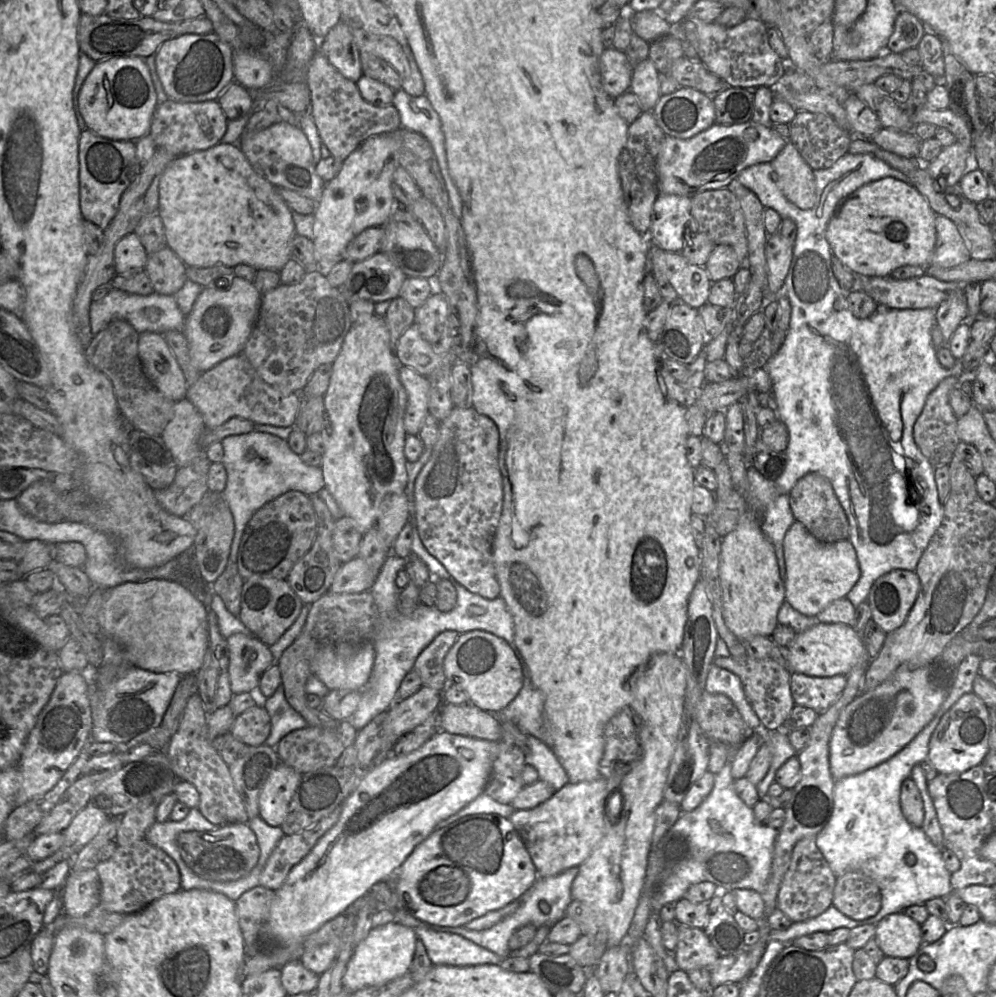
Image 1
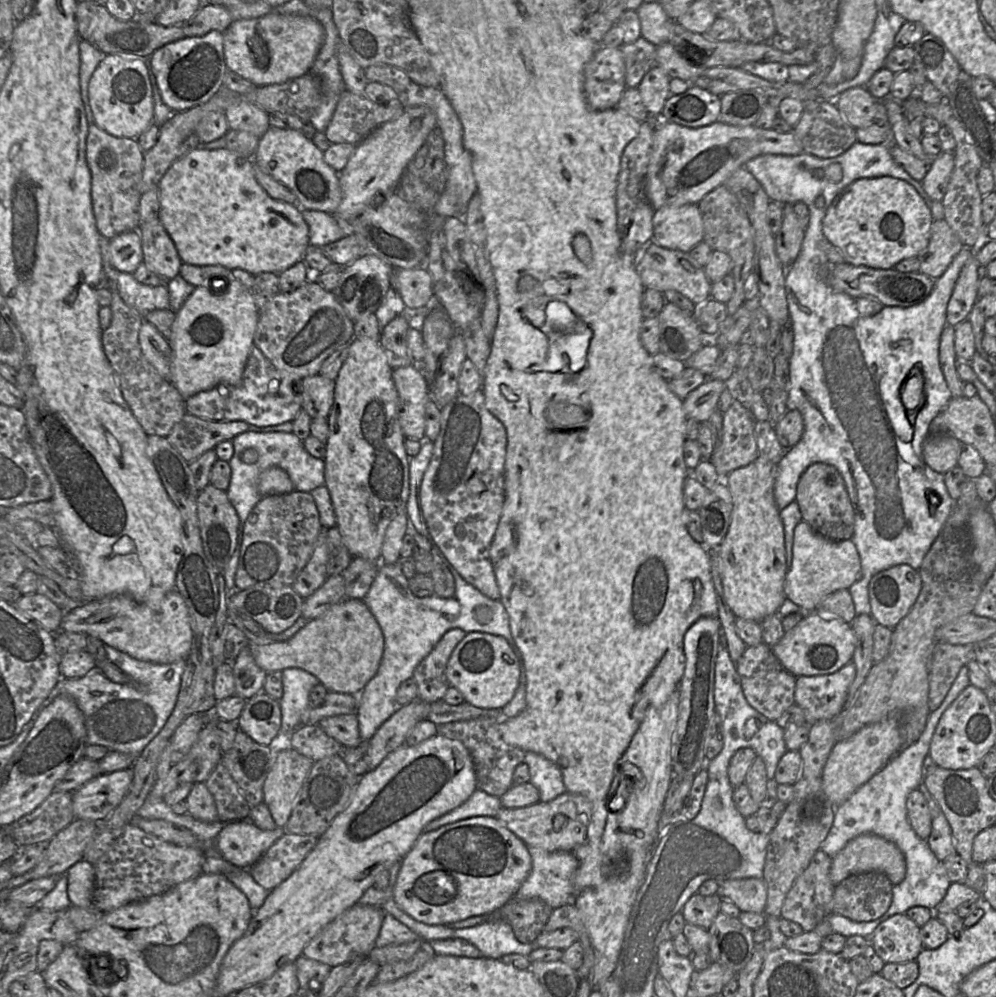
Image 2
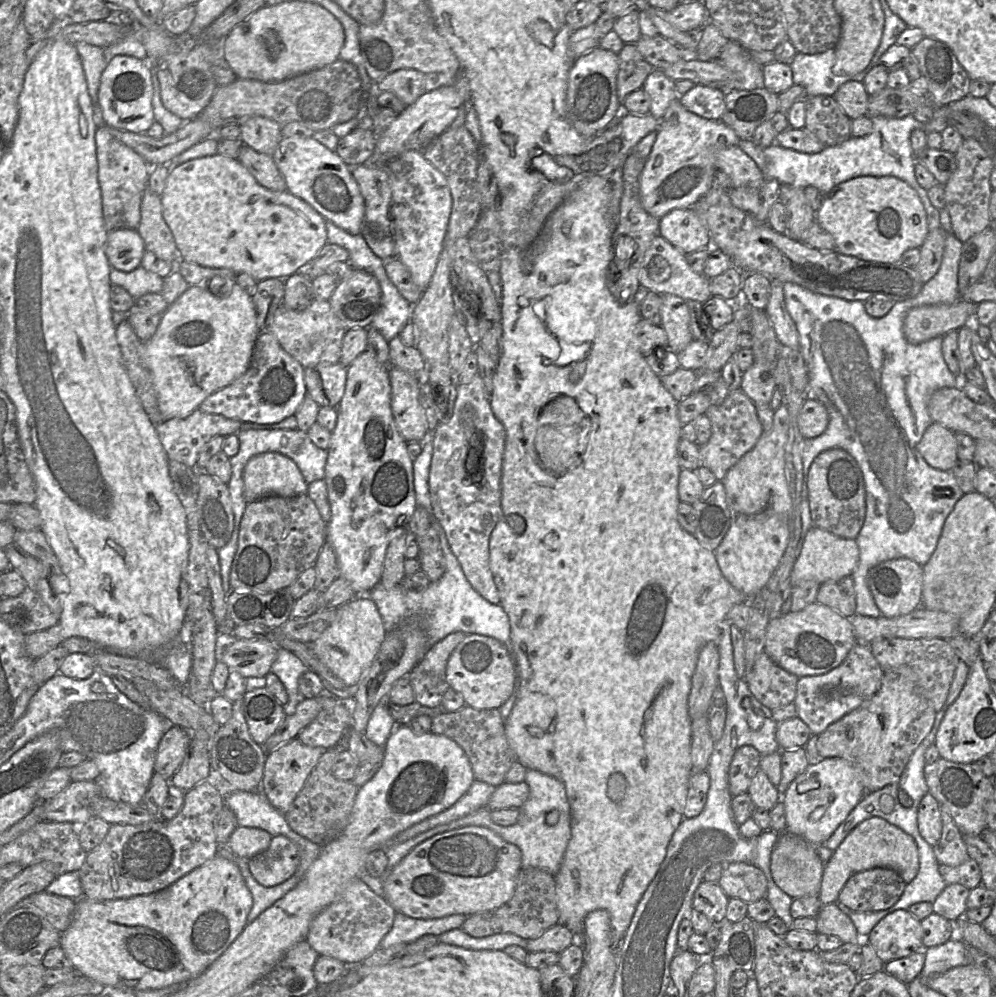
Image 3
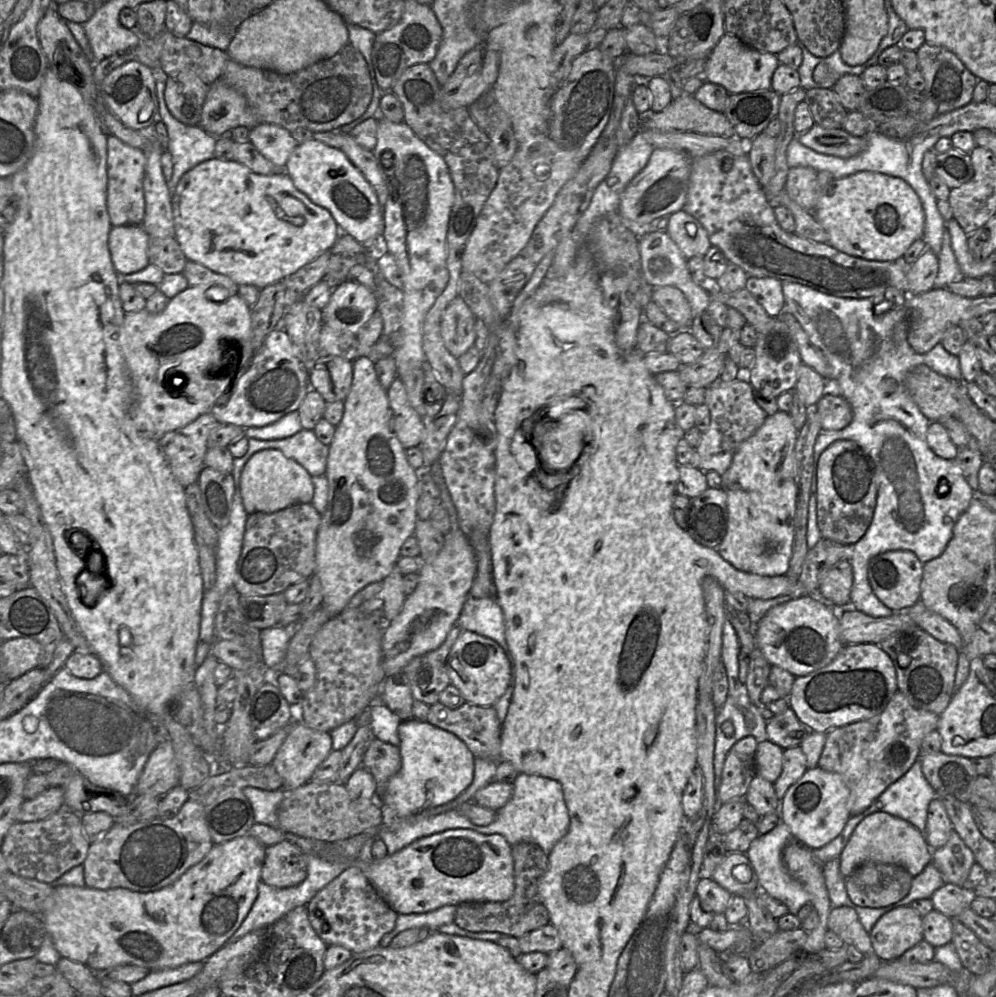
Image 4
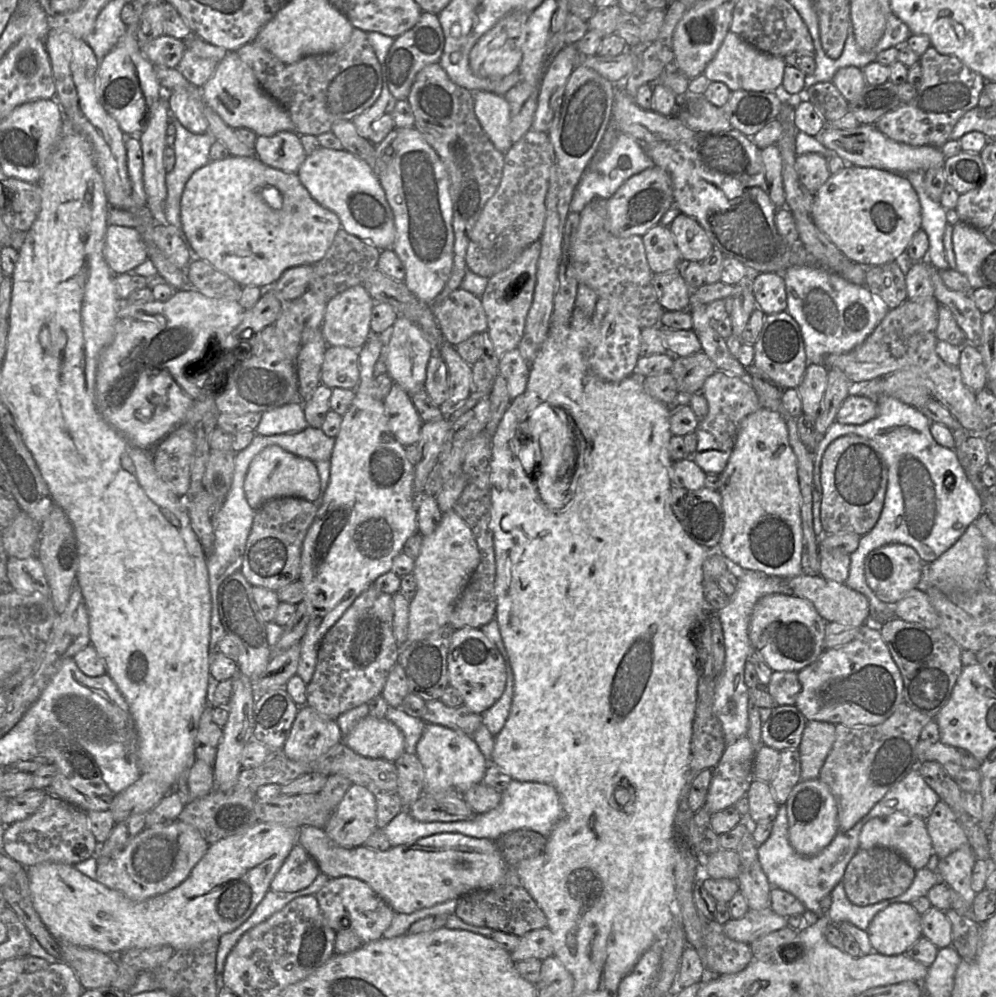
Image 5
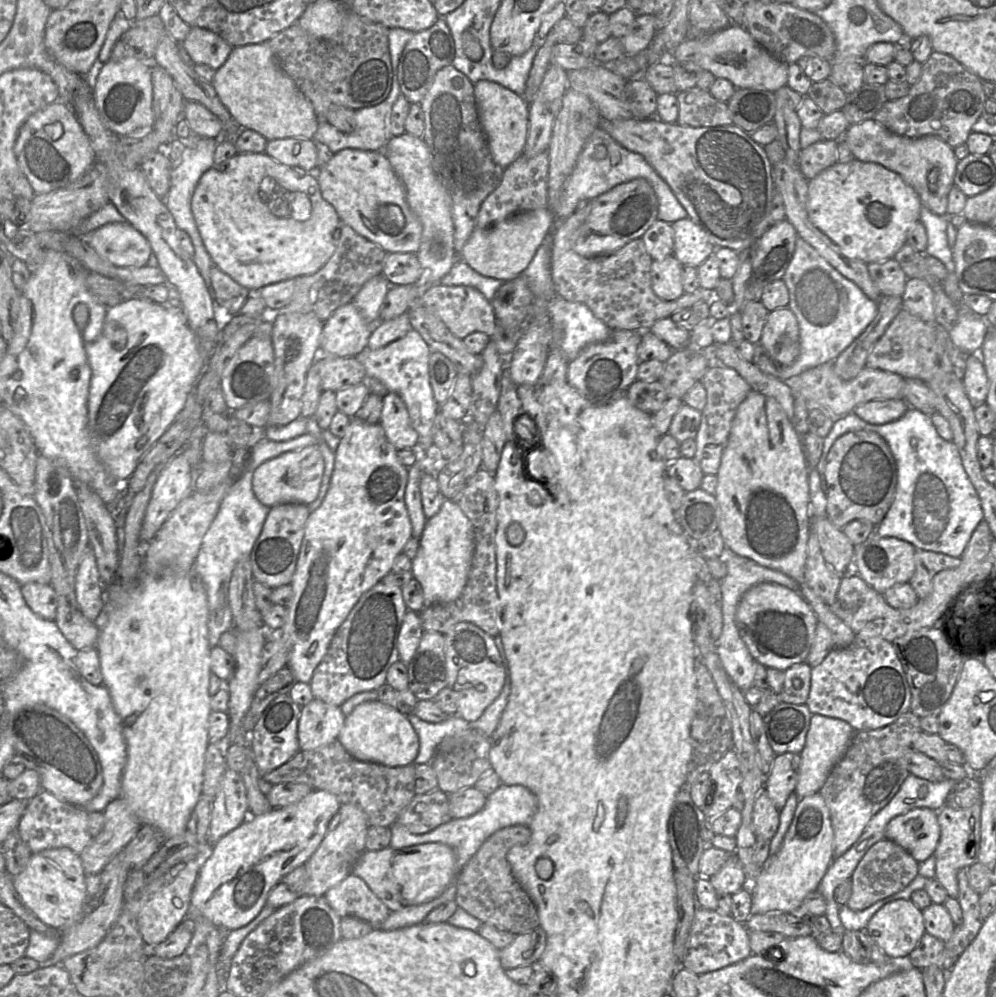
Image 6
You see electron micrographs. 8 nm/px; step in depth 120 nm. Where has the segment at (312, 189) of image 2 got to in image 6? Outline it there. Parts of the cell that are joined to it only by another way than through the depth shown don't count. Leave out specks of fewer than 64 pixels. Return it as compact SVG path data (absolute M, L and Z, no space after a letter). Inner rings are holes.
M346 148L315 170L322 197L336 210L340 220L357 234L380 246L385 252L413 252L419 249L422 225L410 209L405 188L382 151Z

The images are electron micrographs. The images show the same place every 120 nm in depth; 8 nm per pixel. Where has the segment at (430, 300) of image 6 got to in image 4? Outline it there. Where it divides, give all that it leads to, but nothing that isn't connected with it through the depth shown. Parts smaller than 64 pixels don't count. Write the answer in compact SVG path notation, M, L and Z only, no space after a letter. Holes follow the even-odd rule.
M459 295L442 314L441 336L447 350L457 359L476 341L477 318Z

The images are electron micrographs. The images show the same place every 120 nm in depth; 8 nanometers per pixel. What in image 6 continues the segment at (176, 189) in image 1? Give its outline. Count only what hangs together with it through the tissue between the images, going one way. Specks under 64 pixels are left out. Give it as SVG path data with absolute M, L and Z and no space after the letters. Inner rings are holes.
M265 152L237 153L224 166L208 169L195 188L191 211L214 265L249 291L314 274L332 256L338 241L340 218L322 197L315 172L298 171L275 161Z

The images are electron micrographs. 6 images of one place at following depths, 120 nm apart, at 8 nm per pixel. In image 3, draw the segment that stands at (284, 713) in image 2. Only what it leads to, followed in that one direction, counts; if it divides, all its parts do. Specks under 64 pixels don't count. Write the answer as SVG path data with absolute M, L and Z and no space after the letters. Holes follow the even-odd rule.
M278 647L276 659L271 666L271 673L277 675L286 689L288 701L283 706L285 715L293 714L303 700L303 696L298 690L298 681L307 670L308 667L296 655Z

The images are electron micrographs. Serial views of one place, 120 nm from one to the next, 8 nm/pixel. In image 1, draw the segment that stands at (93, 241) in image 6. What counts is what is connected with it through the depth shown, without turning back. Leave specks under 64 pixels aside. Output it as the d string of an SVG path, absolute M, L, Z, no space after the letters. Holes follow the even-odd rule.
M135 232L124 236L115 246L115 273L120 275L128 270L145 269L147 256L148 254Z

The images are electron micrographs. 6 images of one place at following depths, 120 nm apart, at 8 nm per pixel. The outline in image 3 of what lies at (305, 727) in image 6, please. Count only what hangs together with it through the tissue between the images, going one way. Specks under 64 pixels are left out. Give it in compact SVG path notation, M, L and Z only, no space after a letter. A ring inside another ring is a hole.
M295 738L267 753L262 778L262 791L274 808L286 815L325 751L321 747L307 746Z

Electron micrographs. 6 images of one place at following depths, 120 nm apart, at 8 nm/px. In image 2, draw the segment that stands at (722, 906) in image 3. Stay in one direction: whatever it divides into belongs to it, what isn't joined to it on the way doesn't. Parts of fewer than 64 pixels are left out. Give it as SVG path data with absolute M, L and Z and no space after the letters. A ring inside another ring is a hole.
M696 893L685 903L681 913L686 923L708 930L720 912L722 900L719 893L710 896Z

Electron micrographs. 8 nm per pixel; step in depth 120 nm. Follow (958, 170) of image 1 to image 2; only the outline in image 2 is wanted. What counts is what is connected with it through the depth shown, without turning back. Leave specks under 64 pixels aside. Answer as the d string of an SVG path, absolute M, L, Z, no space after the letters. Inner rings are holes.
M941 152L928 166L921 185L926 195L933 201L941 201L946 193L948 182L954 169L953 152Z

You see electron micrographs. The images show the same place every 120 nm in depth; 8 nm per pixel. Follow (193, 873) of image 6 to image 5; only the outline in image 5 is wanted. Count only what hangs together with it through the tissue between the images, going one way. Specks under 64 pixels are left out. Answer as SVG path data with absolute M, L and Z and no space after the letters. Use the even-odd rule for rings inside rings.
M178 820L145 827L115 857L97 858L96 881L109 889L122 892L133 901L144 901L180 885L205 855L209 846L197 829Z

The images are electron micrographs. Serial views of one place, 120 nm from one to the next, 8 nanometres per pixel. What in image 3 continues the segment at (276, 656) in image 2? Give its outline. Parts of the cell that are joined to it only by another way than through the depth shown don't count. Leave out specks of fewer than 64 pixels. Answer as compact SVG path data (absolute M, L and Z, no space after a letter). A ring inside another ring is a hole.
M356 595L338 607L331 625L311 643L314 652L330 671L346 685L357 687L363 673L377 655L386 630L379 610L367 595ZM234 640L223 651L220 661L245 679L264 679L271 672L277 650L268 640Z

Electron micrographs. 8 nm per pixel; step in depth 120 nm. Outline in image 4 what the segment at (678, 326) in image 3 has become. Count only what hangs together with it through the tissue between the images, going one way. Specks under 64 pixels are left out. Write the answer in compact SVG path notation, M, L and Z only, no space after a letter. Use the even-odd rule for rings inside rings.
M674 286L654 288L652 300L681 329L689 329L693 314L689 302L681 290Z

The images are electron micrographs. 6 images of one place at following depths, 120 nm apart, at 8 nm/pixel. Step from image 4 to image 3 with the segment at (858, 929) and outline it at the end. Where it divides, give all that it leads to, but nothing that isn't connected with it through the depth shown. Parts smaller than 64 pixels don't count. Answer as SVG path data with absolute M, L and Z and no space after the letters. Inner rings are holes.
M835 903L823 905L816 920L816 932L819 934L837 936L844 944L862 944L863 942L850 917Z

